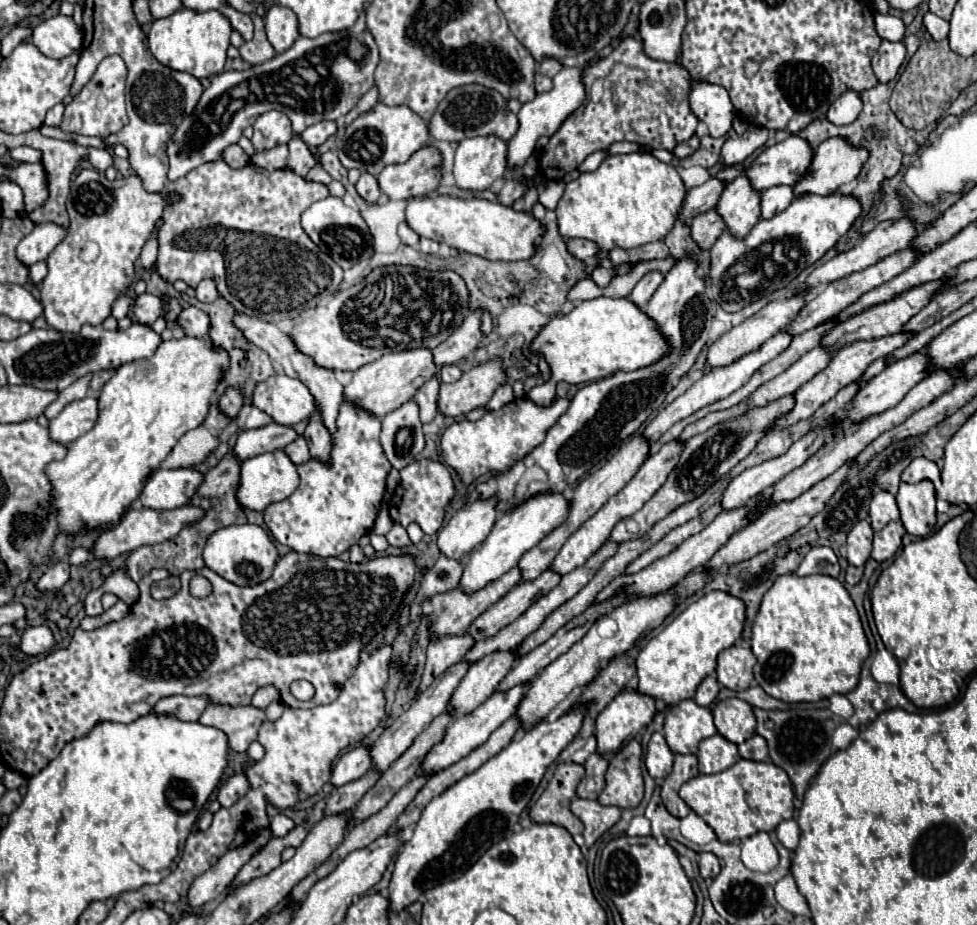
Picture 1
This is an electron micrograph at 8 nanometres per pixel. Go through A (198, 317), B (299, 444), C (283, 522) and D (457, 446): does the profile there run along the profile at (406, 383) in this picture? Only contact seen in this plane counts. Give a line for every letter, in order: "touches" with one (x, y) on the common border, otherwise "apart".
A: apart
B: apart
C: touches (362, 408)
D: apart

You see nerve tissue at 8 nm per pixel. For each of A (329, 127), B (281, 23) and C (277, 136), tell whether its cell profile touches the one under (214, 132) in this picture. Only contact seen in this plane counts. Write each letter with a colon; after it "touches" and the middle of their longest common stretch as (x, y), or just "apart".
A: touches (316, 123)
B: touches (289, 48)
C: touches (280, 112)

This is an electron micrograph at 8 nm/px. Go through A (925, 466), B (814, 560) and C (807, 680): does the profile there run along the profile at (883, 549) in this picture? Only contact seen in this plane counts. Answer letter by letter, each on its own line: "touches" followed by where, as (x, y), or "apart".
A: apart
B: apart
C: apart

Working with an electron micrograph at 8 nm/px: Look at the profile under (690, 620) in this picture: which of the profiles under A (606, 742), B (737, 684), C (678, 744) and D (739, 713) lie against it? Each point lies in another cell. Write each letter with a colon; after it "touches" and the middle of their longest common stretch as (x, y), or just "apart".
A: touches (647, 694)
B: touches (721, 652)
C: touches (679, 702)
D: apart

